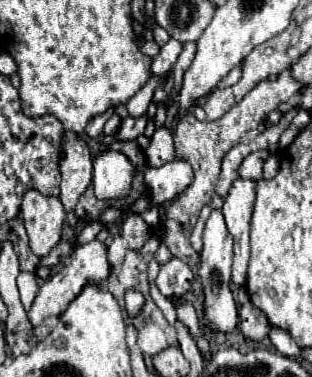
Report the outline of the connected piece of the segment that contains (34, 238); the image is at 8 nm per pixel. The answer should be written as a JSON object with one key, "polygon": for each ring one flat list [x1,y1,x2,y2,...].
{"polygon":[[37,189,23,195,21,219,25,223,31,251,45,257,61,239,65,209,59,197,45,197]]}

